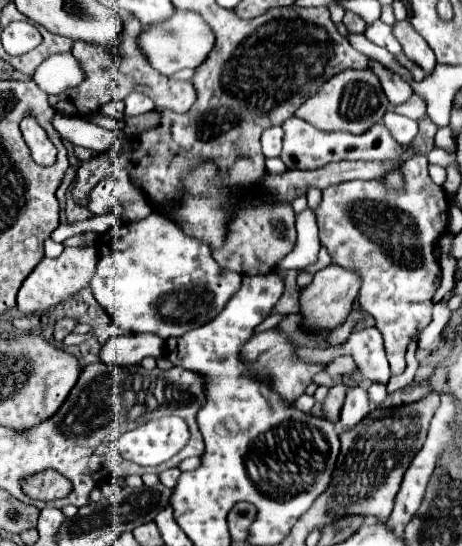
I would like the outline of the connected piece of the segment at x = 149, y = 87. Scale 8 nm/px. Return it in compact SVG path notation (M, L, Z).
M126 17L124 19L124 29L120 33L120 53L118 59L114 55L112 49L108 47L100 47L100 45L92 45L86 41L76 41L74 43L74 57L82 63L84 71L86 71L86 81L82 81L82 85L68 89L62 95L50 95L50 105L66 115L86 115L86 113L94 113L100 109L100 105L106 105L112 99L124 99L128 93L132 91L140 91L144 95L148 95L156 107L160 109L172 109L176 113L188 113L190 107L196 103L196 89L192 85L192 81L174 81L158 71L154 71L146 59L144 53L140 53L140 47L136 45L138 41L138 33L142 31L142 23L136 17Z

